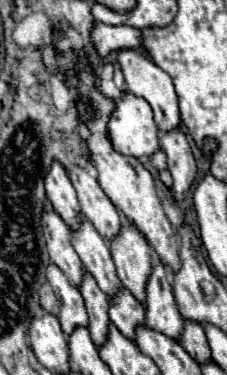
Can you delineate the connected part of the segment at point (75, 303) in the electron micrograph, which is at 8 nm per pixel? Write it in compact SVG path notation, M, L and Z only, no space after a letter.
M48 266L48 282L54 288L58 300L60 300L60 326L64 334L72 334L78 326L88 328L88 314L84 308L84 298L78 288L72 288L66 280L66 276L56 266Z

